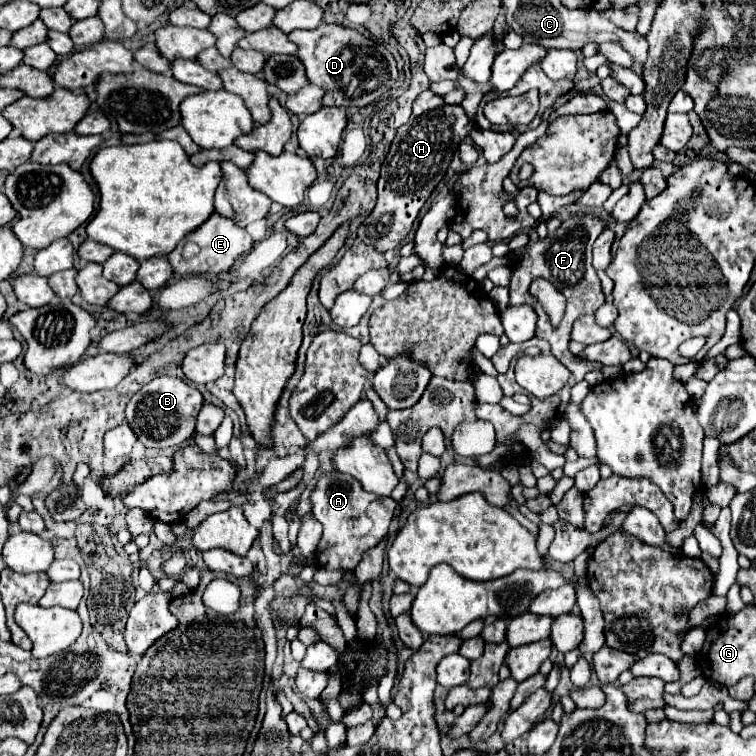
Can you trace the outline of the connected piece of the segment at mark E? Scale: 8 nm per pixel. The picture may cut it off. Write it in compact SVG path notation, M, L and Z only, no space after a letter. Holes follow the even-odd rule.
M213 213L211 219L207 219L207 223L203 223L203 227L199 227L191 235L187 235L167 257L169 257L169 263L173 265L173 271L181 277L187 277L187 275L215 277L215 275L231 271L235 261L241 259L243 255L247 255L247 251L251 251L251 247L253 247L253 239L245 229L237 227L231 219L227 219L219 213ZM183 245L185 245L184 250ZM185 257L189 259L185 259Z

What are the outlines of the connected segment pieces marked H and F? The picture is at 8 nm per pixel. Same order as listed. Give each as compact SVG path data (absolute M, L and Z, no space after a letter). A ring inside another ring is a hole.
M443 105L439 109L423 113L421 117L411 119L397 129L395 141L383 161L381 177L377 181L377 205L371 215L359 225L359 239L363 243L371 243L379 251L397 249L403 243L421 207L447 173L455 149L465 137L469 137L469 131L471 121L467 119L461 105Z
M577 213L573 217L567 217L563 221L563 225L555 233L547 235L547 239L543 239L543 241L531 229L529 231L531 241L527 245L531 249L513 267L513 277L511 277L511 283L509 283L509 287L511 287L511 301L509 301L509 305L523 305L523 303L533 305L533 309L537 313L535 335L551 343L551 353L555 357L559 357L559 361L565 363L564 365L570 370L571 379L569 381L573 381L573 385L579 383L579 381L583 381L585 373L589 373L589 371L601 371L603 369L601 363L579 359L577 355L573 355L569 351L571 327L573 327L575 319L579 319L585 313L595 313L605 303L605 295L601 291L601 281L599 281L599 277L597 277L597 273L595 273L595 269L591 265L591 247L593 247L595 239L599 237L599 233L603 231L603 227L605 227L605 223L599 217L595 217L591 213ZM537 277L549 279L567 297L567 313L565 313L565 317L563 317L563 321L561 321L561 325L557 329L551 329L551 323L549 323L547 313L543 311L543 307L529 297L529 285Z

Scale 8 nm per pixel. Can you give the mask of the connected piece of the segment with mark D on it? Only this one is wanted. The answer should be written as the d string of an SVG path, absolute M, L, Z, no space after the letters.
M321 23L317 29L311 31L293 31L289 39L299 47L297 57L307 69L307 79L313 85L325 89L323 105L341 109L367 107L371 103L377 103L399 81L397 61L393 53L383 43L363 37L355 29Z

